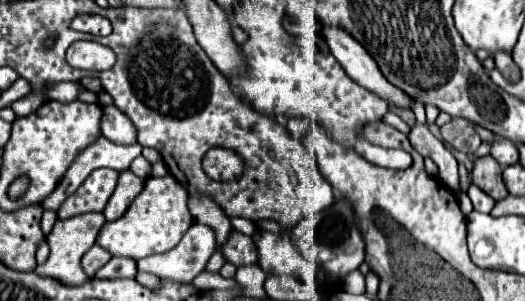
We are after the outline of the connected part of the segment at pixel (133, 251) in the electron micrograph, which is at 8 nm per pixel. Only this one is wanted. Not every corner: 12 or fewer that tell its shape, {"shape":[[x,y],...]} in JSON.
{"shape":[[147,179],[97,243],[141,259],[173,249],[193,221],[177,179]]}

